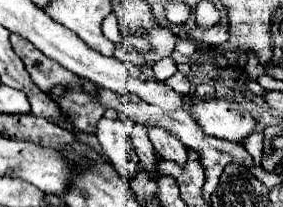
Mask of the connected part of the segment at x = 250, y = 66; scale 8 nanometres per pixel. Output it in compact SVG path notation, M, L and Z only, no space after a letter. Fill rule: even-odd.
M251 52L247 56L249 56L249 60L247 60L247 66L243 68L243 72L249 74L253 80L257 80L263 74L263 66L259 64L259 60L255 60L255 56L251 56Z

